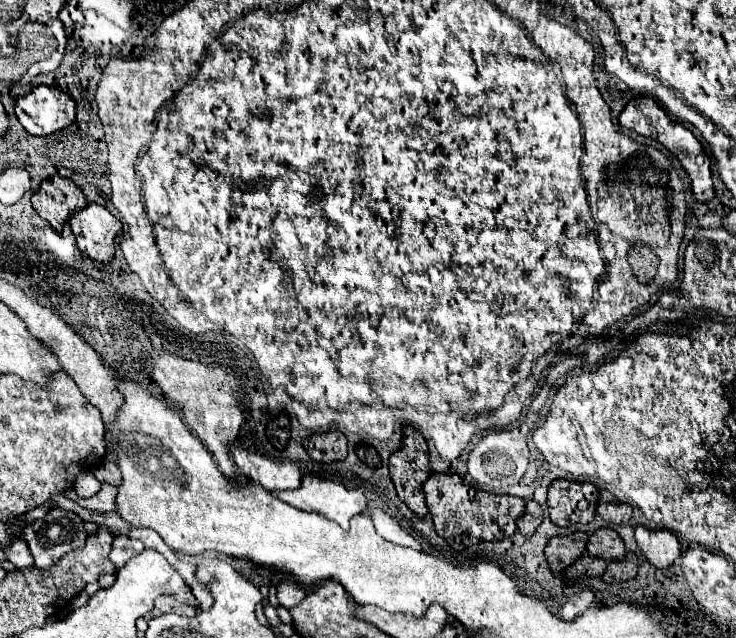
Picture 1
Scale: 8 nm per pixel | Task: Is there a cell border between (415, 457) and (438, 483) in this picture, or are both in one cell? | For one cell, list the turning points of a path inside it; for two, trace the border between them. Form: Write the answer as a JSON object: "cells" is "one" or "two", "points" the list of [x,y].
{"cells":"two","points":[[429,514],[429,509],[426,505],[423,484],[424,481],[427,481],[430,478],[431,472]]}

